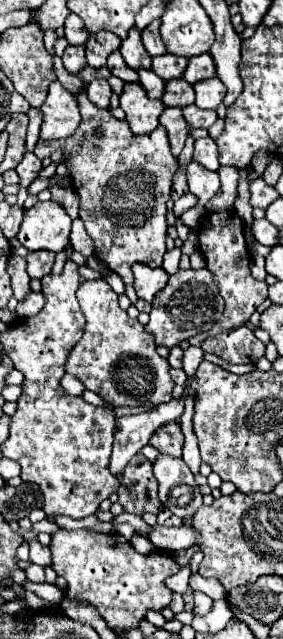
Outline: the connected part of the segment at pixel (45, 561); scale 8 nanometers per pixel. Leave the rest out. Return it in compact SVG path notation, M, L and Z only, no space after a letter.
M33 539L33 541L29 541L29 549L31 549L31 563L37 563L41 567L51 565L51 551L49 551L49 547L45 547L37 539Z

